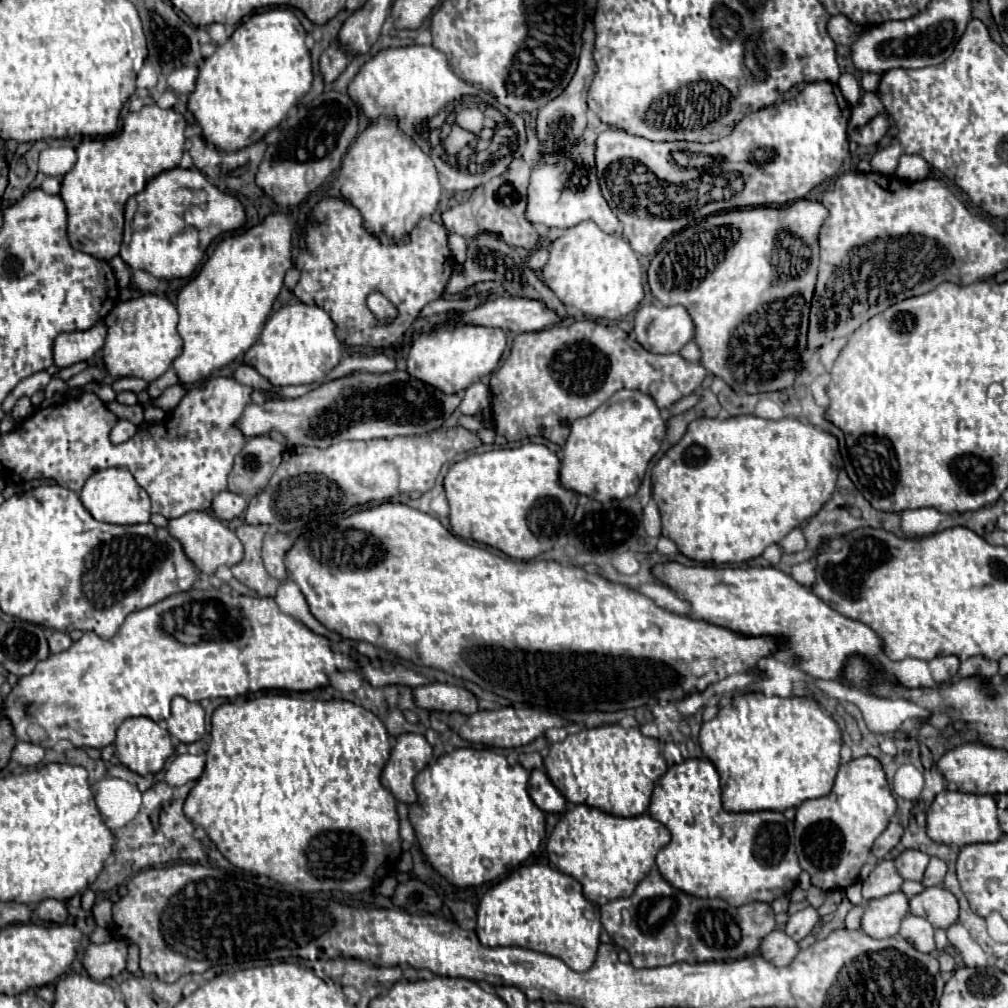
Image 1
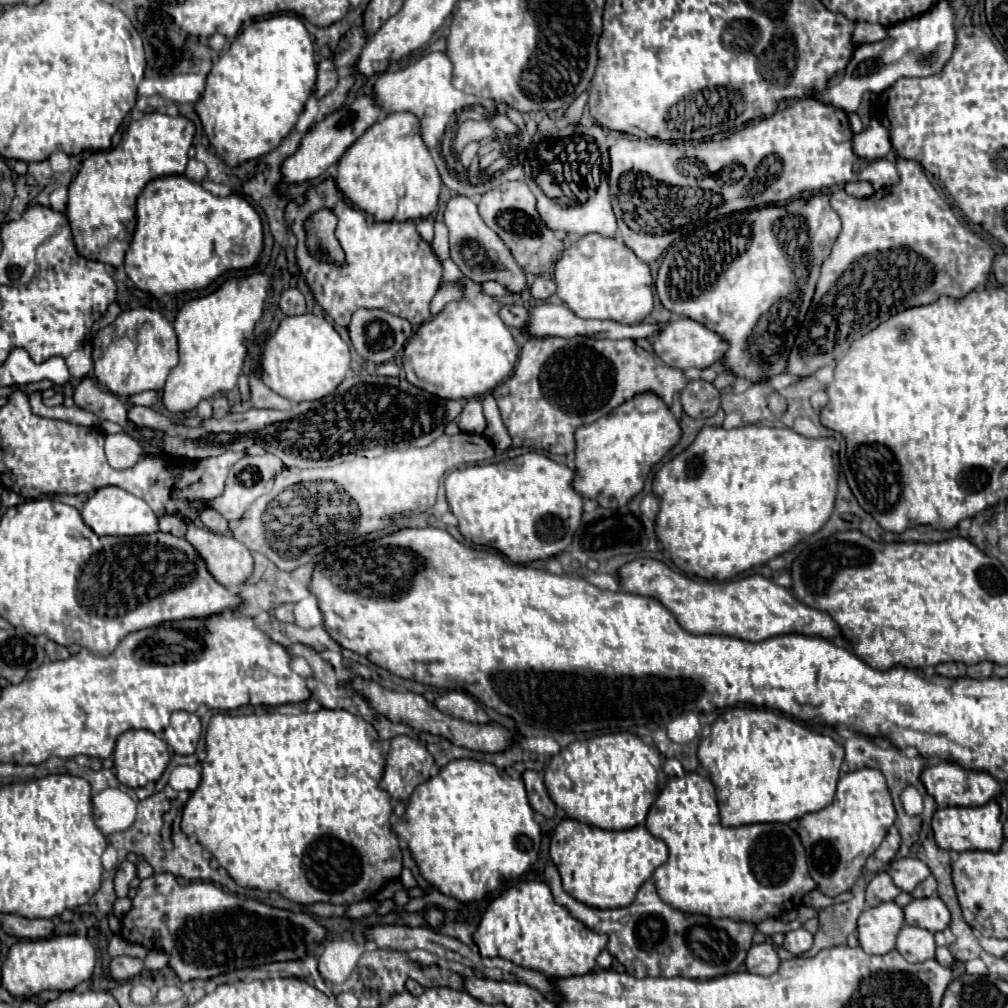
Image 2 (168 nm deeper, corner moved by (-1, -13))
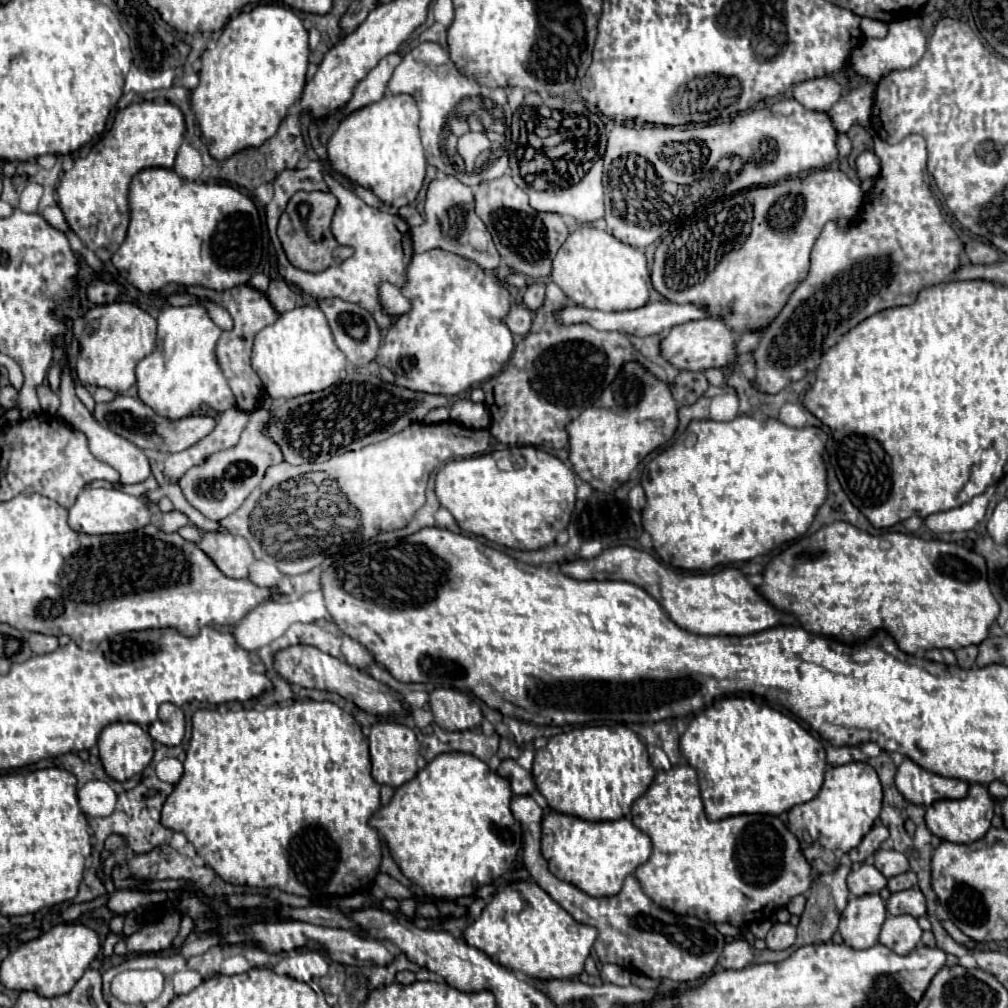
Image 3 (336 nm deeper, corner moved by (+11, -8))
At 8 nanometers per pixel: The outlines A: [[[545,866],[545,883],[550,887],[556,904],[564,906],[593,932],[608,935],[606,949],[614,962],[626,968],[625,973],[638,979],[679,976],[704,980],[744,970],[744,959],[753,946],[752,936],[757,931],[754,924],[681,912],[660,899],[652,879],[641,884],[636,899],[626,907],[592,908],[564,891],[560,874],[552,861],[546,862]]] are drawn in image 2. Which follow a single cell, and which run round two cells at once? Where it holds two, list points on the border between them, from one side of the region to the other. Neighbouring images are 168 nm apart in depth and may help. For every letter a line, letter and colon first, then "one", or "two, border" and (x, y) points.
A: one

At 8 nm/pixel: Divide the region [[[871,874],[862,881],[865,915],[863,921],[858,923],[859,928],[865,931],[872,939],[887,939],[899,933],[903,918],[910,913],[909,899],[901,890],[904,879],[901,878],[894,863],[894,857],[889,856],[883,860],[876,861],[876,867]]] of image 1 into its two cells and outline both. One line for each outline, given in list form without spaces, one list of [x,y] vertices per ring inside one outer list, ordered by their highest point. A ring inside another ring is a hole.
[[[893,856],[876,861],[874,868],[867,879],[862,881],[864,902],[891,895],[891,893],[901,890],[901,885],[904,883],[904,879],[897,871]]]
[[[902,891],[865,902],[863,921],[859,928],[872,939],[887,939],[899,933],[903,918],[910,913],[909,899]]]

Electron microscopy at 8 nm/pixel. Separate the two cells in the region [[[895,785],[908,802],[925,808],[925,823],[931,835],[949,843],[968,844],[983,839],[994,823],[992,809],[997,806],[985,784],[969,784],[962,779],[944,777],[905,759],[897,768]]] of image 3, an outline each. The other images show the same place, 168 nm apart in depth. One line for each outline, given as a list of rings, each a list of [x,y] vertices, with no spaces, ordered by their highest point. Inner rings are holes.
[[[907,758],[897,768],[895,785],[908,802],[923,807],[942,799],[964,799],[969,788],[967,781],[932,773]]]
[[[969,784],[968,795],[965,795],[964,799],[942,799],[924,808],[926,828],[931,832],[931,835],[936,835],[949,843],[968,844],[983,839],[994,823],[992,809],[997,809],[997,806],[985,784]]]

